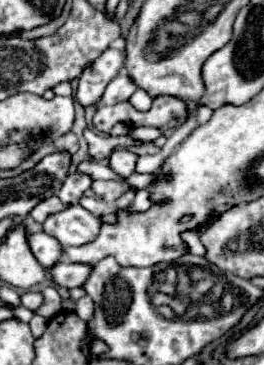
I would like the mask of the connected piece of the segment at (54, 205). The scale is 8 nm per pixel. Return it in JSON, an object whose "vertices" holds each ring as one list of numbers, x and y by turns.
{"vertices":[[53,195,53,197,49,197,49,199,43,199,37,207,33,207,33,211,29,213,35,221,39,221,39,223,45,223,45,219,49,217,49,215,55,215,55,213,59,213,59,211,63,211,65,209,65,203,61,203,61,199,57,199,57,195]]}

